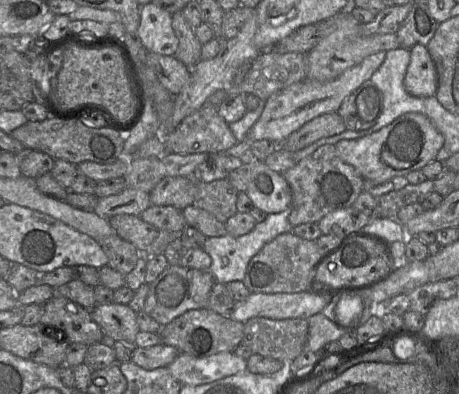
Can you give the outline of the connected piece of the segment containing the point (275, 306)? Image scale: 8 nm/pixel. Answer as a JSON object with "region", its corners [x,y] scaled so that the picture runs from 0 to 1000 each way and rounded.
{"region":[[[669,736],[649,744],[545,744],[529,764],[512,769],[499,805],[527,820],[551,805],[671,810],[699,794],[719,761]]]}

